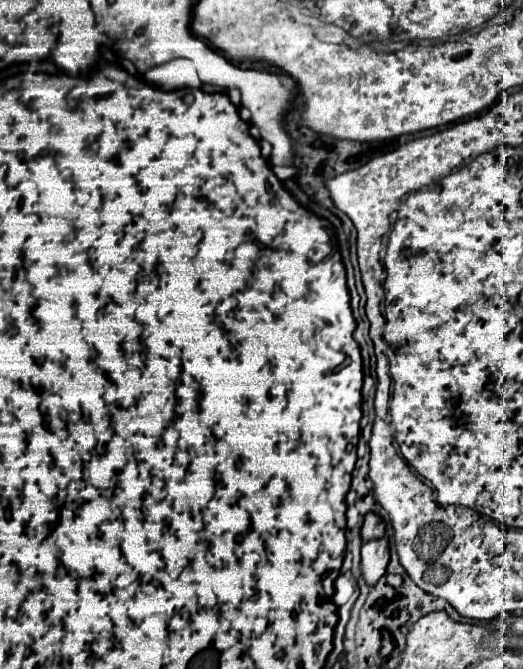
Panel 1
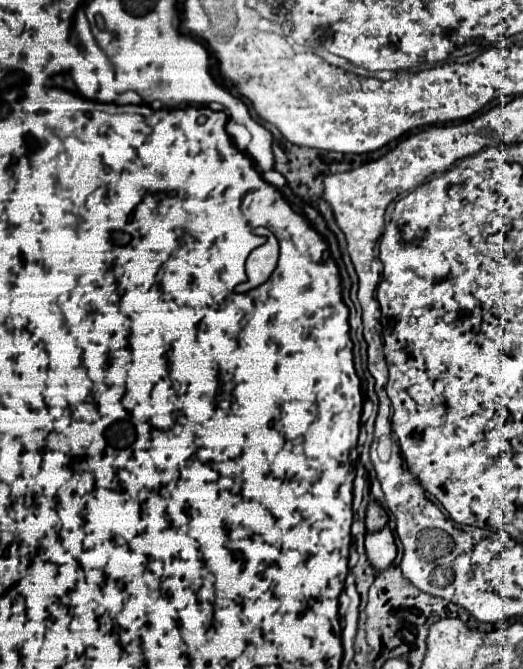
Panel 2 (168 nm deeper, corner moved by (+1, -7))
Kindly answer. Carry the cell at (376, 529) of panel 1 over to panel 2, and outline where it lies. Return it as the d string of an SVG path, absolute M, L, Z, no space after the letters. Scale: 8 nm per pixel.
M369 502L367 506L367 518L365 518L365 526L367 532L377 532L387 524L387 512L379 502Z

